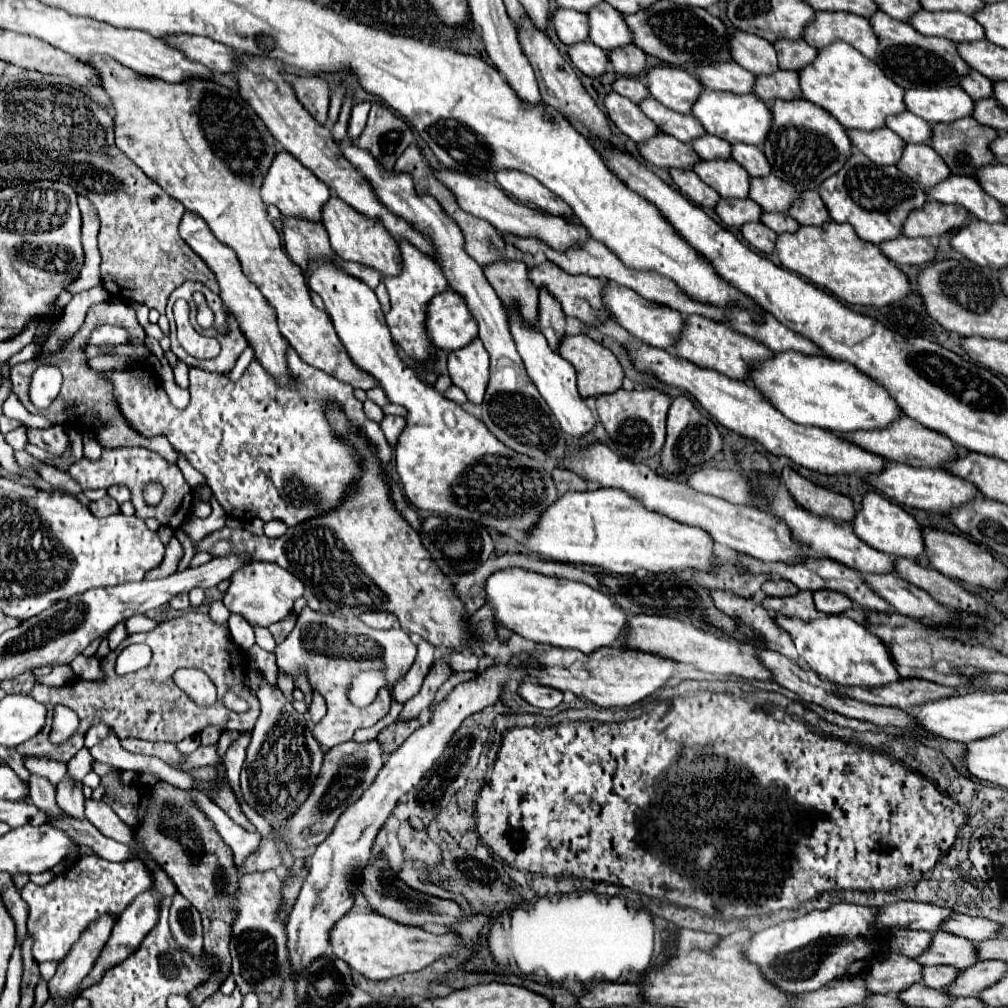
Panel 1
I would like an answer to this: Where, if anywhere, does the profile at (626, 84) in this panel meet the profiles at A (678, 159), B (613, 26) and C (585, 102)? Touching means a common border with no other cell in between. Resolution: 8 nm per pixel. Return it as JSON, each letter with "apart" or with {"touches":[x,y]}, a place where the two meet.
{"A":"apart","B":"apart","C":"apart"}

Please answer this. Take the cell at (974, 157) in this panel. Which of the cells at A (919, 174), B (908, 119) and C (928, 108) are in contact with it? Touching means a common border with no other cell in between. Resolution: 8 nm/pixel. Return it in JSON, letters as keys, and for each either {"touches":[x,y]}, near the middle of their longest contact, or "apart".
{"A":{"touches":[941,157]},"B":{"touches":[931,133]},"C":{"touches":[951,121]}}

